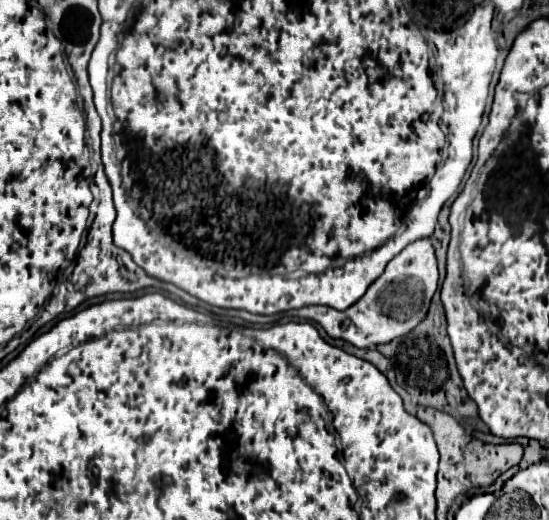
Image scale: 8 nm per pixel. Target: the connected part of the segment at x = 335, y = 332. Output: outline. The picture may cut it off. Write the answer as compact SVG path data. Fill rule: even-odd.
M430 237L410 243L410 247L404 247L404 251L400 251L396 257L402 261L390 261L384 275L380 275L380 279L368 289L368 295L364 295L364 299L360 299L360 303L348 311L332 311L328 307L302 307L300 311L290 311L286 315L316 321L332 339L344 339L360 349L376 347L380 343L388 343L400 335L406 335L424 319L428 311L430 299L438 287L438 265Z

